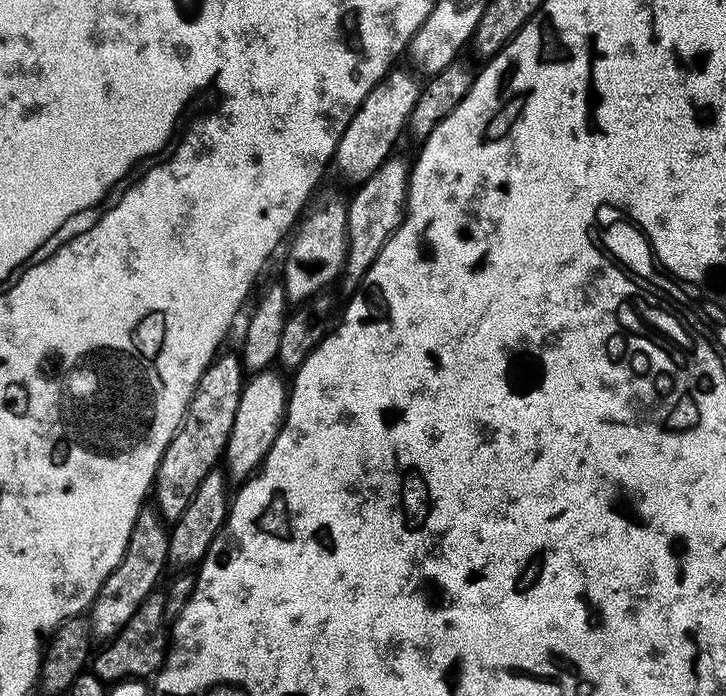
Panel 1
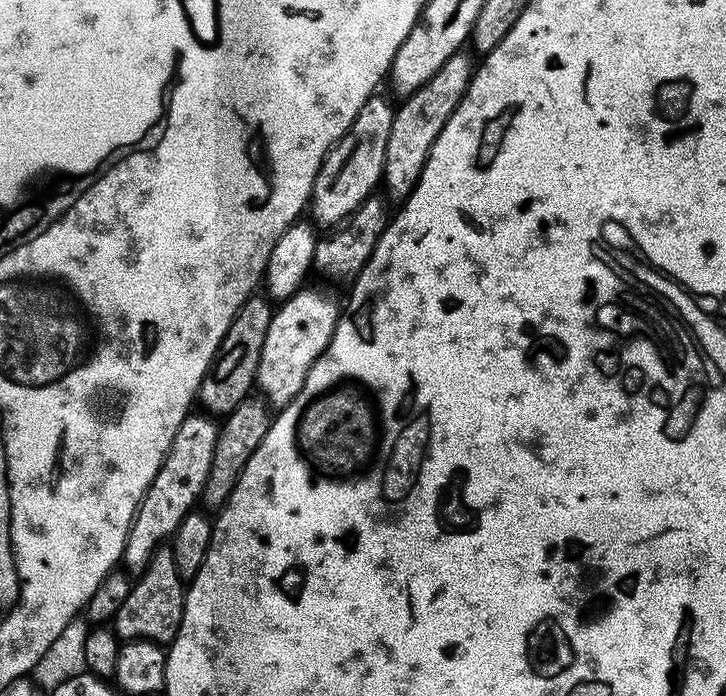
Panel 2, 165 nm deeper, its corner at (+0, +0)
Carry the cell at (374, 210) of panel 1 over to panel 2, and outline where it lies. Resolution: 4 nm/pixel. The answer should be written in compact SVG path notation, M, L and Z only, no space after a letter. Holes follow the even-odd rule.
M467 51L456 52L446 62L446 66L442 66L442 70L438 70L438 74L430 78L430 82L414 90L410 96L399 103L401 106L395 109L390 136L386 143L386 166L382 181L383 191L393 201L394 199L396 202L407 200L408 195L418 186L422 178L422 170L426 166L428 155L438 134L442 134L446 122L450 122L450 114L454 114L454 110L468 93L468 83L472 80L474 71L471 58L473 59Z

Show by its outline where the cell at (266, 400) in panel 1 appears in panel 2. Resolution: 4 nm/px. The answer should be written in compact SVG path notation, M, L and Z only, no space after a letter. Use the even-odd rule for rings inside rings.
M310 286L302 287L273 311L270 330L266 330L266 342L262 342L255 382L259 395L273 409L284 408L296 397L298 390L302 390L306 374L310 374L314 362L328 349L341 315L341 305L336 305L334 297Z

